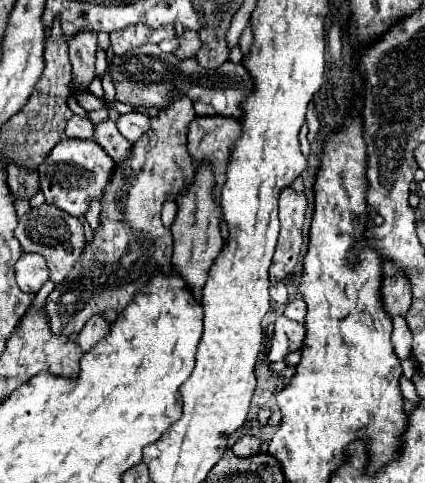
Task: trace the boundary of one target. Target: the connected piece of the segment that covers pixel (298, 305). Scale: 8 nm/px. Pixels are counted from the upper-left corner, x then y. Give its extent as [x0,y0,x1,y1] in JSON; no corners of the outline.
[284,298,306,322]

